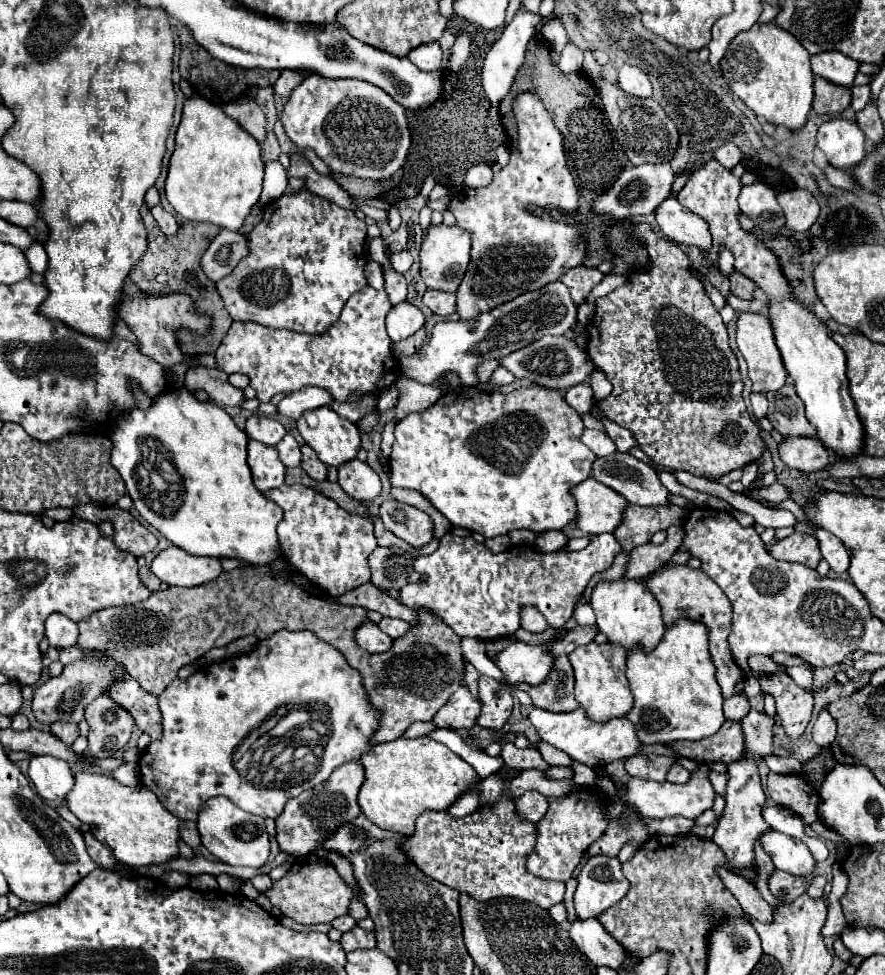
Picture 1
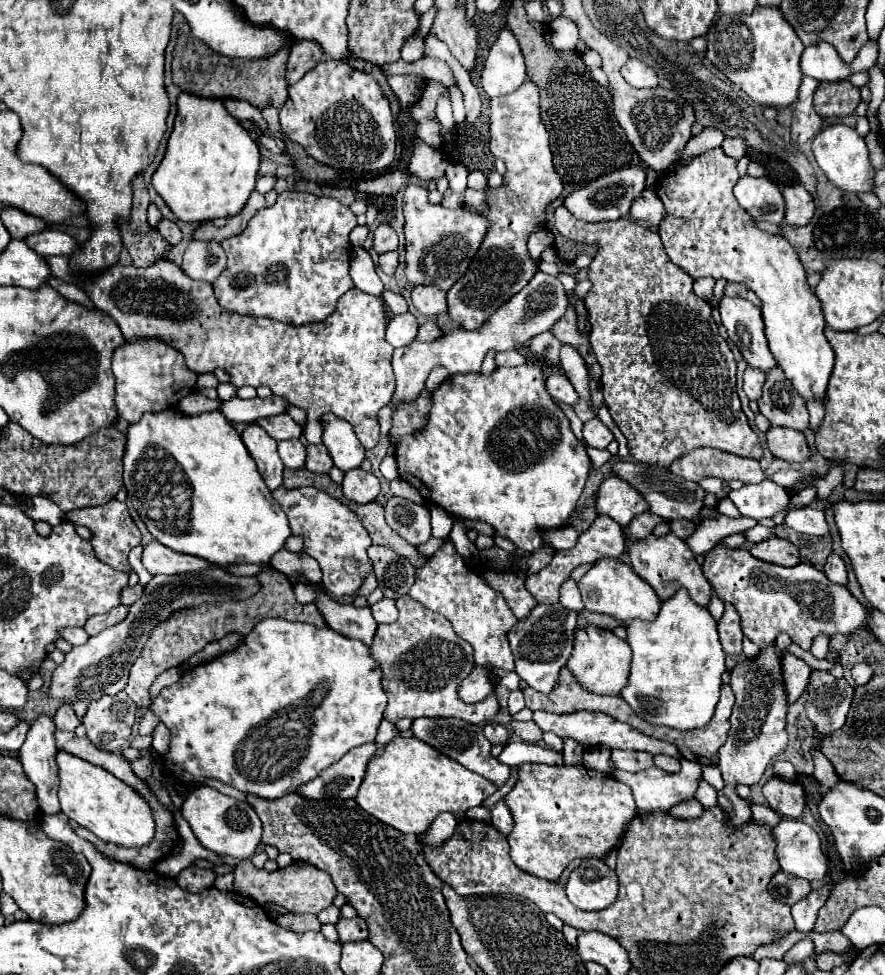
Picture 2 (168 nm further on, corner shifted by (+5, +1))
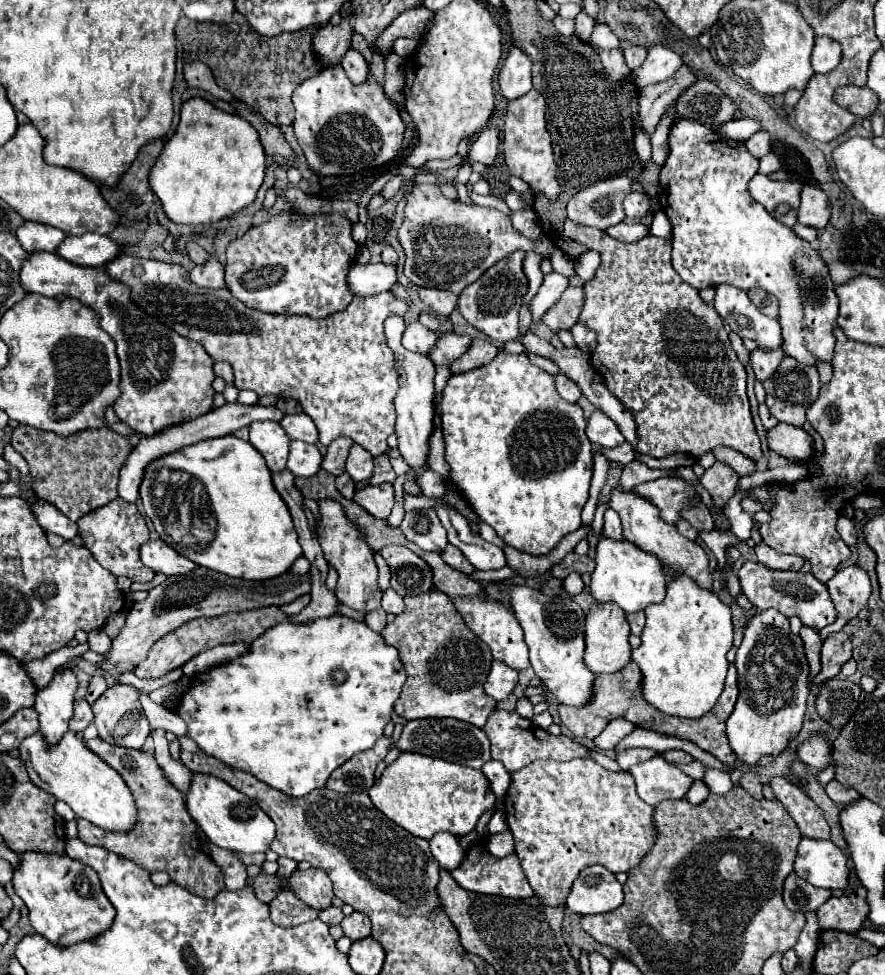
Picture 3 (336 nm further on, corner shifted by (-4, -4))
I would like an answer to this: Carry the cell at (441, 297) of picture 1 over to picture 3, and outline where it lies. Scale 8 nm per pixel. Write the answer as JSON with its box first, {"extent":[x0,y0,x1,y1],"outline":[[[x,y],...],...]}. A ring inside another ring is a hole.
{"extent":[418,289,458,317],"outline":[[[418,289],[418,297],[432,315],[442,315],[442,317],[448,317],[458,301],[454,293],[440,291],[440,289]]]}

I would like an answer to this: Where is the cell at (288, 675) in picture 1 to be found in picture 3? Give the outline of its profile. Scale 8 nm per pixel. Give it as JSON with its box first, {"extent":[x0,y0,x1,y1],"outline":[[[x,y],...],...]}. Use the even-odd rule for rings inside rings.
{"extent":[176,613,406,797],"outline":[[[336,613],[336,615],[324,617],[324,619],[314,619],[314,621],[308,621],[308,623],[288,623],[288,621],[278,623],[276,627],[272,627],[264,635],[260,635],[250,645],[248,653],[240,655],[238,659],[234,659],[230,663],[224,663],[224,665],[218,665],[218,667],[214,667],[210,671],[194,675],[190,679],[188,691],[182,695],[182,699],[176,705],[176,713],[186,721],[188,737],[194,739],[200,745],[200,749],[204,749],[204,753],[224,761],[226,765],[232,765],[234,769],[252,773],[260,781],[280,789],[282,793],[286,793],[290,797],[304,797],[310,791],[314,791],[318,787],[324,787],[328,777],[330,777],[330,773],[336,767],[346,763],[352,755],[370,749],[382,737],[384,725],[390,721],[390,715],[392,715],[392,709],[394,709],[394,701],[398,699],[404,681],[406,681],[406,671],[404,671],[404,665],[400,661],[398,649],[388,645],[384,641],[384,637],[380,633],[372,631],[364,621],[354,621],[354,619],[346,617],[346,615],[338,615]]]}

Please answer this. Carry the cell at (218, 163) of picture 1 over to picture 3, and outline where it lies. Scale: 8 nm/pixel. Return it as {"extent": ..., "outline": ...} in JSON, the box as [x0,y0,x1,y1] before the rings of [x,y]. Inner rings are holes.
{"extent":[148,97,266,225],"outline":[[[194,97],[182,103],[178,129],[164,143],[148,181],[170,221],[208,225],[250,205],[264,181],[264,169],[266,155],[256,129],[246,119]]]}

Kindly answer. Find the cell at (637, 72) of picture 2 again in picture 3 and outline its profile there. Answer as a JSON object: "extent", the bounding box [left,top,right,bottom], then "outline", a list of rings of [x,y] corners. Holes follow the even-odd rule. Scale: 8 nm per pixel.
{"extent":[632,45,684,89],"outline":[[[652,45],[648,49],[644,65],[632,73],[632,81],[636,83],[638,89],[644,89],[646,85],[666,81],[668,77],[672,77],[682,67],[682,63],[684,61],[676,51],[664,45]]]}

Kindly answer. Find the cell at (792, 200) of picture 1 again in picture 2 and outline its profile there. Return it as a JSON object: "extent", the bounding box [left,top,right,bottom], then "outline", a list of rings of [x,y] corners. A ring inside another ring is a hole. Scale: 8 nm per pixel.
{"extent":[783,184,815,226],"outline":[[[795,184],[795,186],[787,186],[783,190],[783,198],[787,204],[785,222],[791,226],[809,224],[809,220],[815,214],[815,202],[813,202],[811,194],[801,184]]]}

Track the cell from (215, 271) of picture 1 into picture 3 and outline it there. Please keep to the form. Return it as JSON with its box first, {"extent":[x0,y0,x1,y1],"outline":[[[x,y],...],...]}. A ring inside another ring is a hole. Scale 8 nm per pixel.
{"extent":[190,257,224,287],"outline":[[[210,257],[208,263],[204,265],[196,265],[190,271],[190,279],[198,285],[198,287],[224,287],[224,269],[218,263],[218,259]]]}

